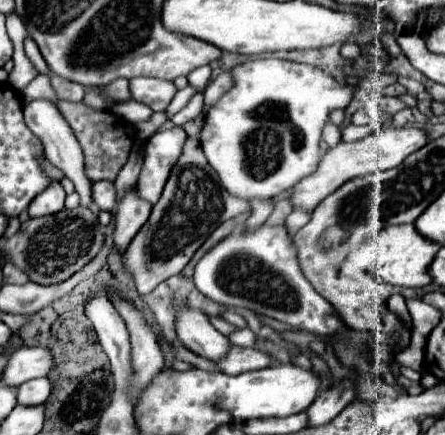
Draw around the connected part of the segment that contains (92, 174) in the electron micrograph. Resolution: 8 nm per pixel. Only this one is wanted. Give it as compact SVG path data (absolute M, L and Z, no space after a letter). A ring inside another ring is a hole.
M59 102L59 110L79 140L85 156L85 174L89 180L115 180L117 172L127 162L127 156L135 144L133 124L115 116L109 110L93 110L83 102Z

